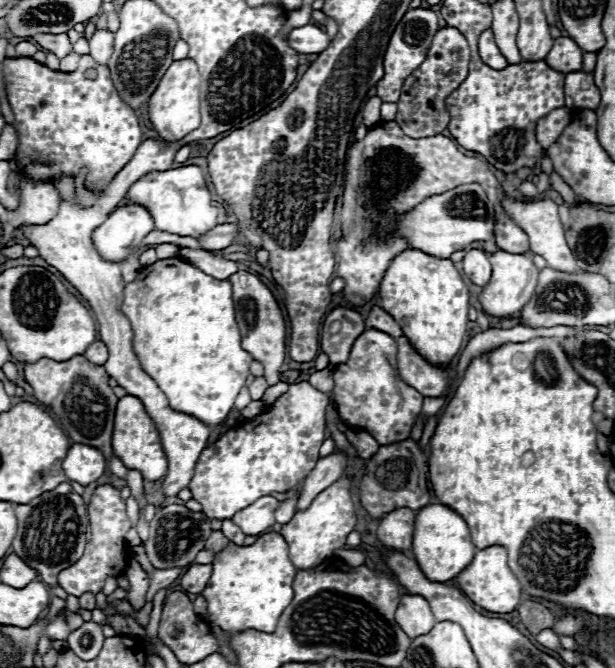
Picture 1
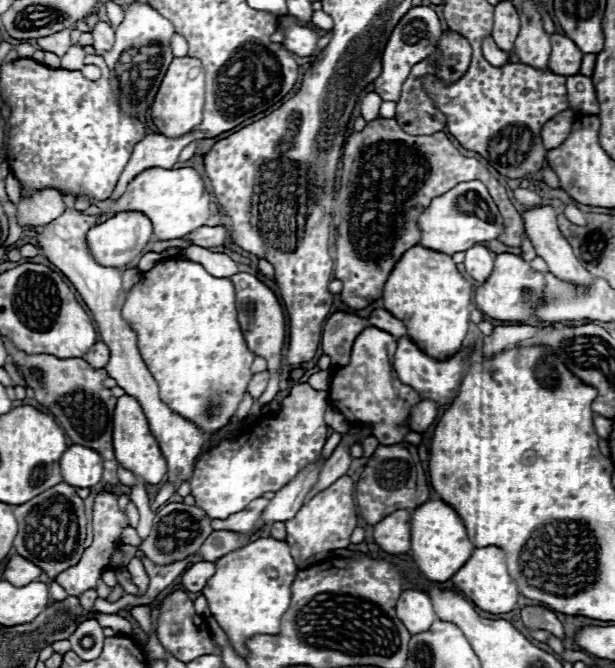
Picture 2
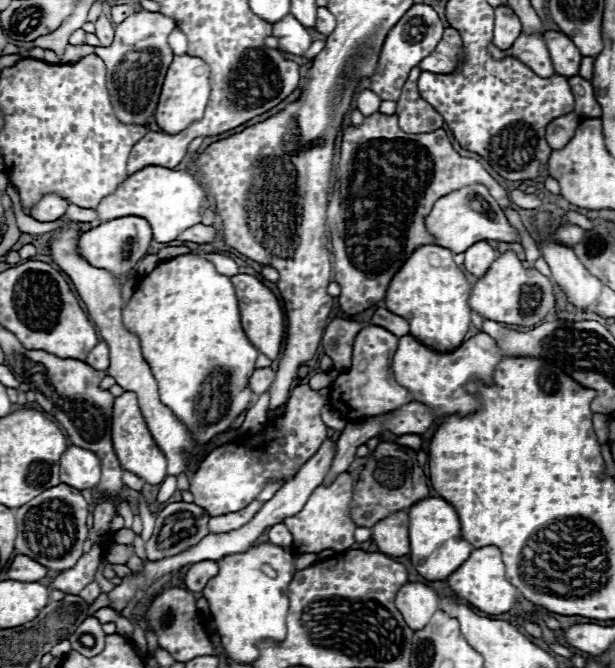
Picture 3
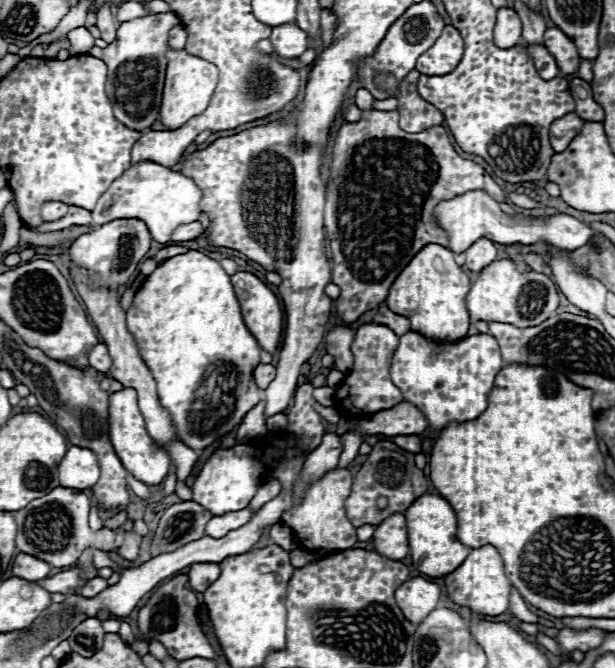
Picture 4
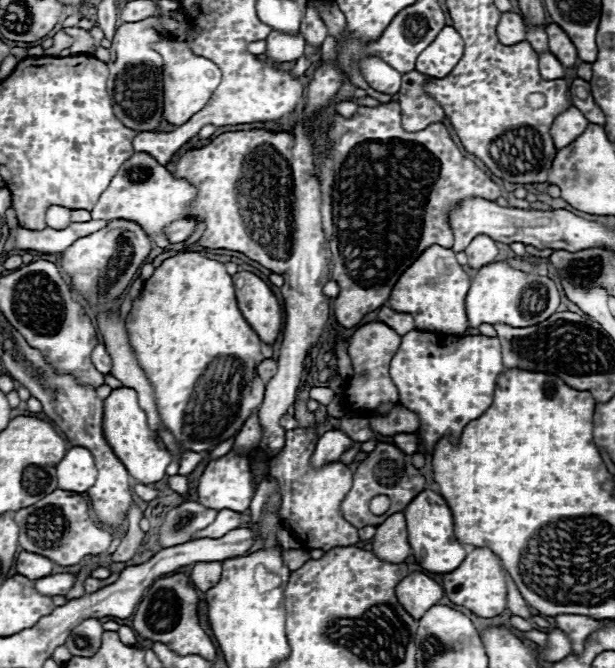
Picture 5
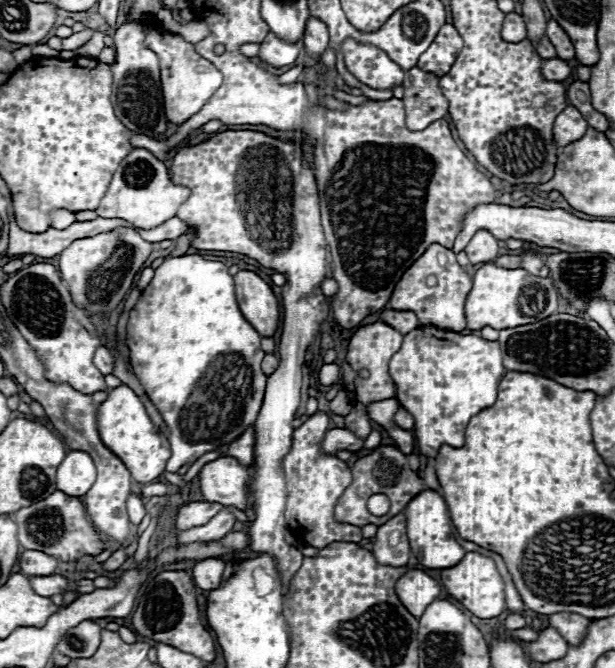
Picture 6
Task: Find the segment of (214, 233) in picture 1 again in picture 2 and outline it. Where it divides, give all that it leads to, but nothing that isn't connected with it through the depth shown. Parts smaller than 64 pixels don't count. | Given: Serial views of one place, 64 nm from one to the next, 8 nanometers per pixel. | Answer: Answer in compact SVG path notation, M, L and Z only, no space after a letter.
M202 226L202 230L196 230L186 238L190 238L196 246L202 246L202 248L218 248L228 244L230 230L228 226Z

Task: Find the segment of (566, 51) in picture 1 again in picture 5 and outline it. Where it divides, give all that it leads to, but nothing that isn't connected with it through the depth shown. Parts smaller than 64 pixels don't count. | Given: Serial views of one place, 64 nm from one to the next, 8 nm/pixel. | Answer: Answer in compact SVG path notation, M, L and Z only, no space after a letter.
M554 24L546 26L546 34L548 34L550 52L562 62L564 68L574 68L578 64L578 52L572 40L568 38L568 34L560 26L554 26Z

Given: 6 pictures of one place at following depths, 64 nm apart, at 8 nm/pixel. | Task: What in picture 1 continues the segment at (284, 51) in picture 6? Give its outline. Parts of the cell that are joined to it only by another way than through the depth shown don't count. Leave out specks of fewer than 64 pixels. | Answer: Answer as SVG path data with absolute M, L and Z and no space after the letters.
M306 24L302 28L294 28L288 38L290 38L290 46L294 50L298 50L300 54L320 54L334 40L324 30L320 30L316 24Z

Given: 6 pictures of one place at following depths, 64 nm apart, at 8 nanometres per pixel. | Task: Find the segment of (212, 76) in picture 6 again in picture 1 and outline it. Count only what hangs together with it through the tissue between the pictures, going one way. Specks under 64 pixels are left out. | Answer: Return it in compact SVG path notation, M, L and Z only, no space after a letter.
M176 60L160 78L154 94L148 100L148 118L158 136L166 142L178 142L200 126L200 98L198 98L198 68L190 60Z

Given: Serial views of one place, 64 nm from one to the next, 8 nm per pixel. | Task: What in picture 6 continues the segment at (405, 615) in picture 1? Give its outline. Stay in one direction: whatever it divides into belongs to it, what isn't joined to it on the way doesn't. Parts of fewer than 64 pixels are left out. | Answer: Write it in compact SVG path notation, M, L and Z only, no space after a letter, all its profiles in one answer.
M410 570L396 582L396 594L410 614L420 618L426 606L440 596L440 584L422 570Z

